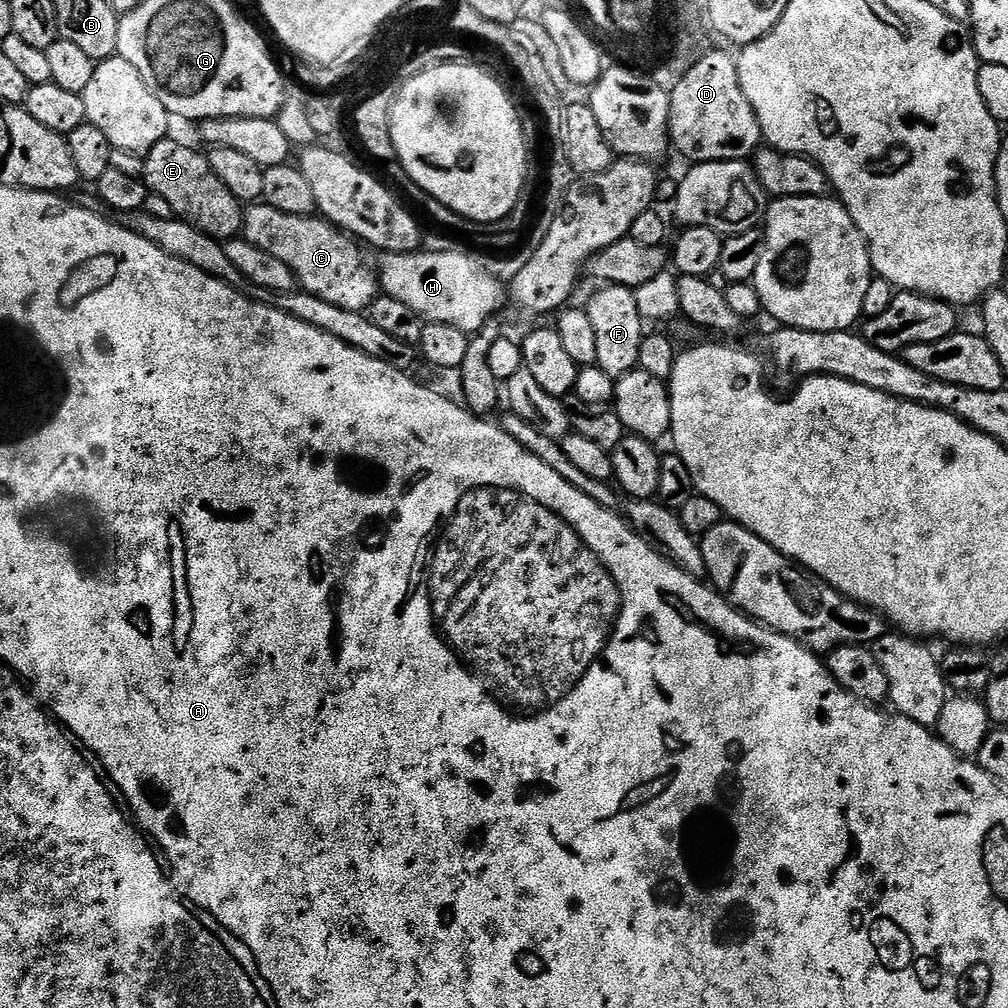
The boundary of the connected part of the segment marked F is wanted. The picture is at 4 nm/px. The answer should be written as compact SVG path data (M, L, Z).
M621 284L600 286L596 293L586 301L590 322L596 331L598 358L595 367L606 370L613 378L630 374L640 367L639 355L646 335L646 321L640 316L636 293Z

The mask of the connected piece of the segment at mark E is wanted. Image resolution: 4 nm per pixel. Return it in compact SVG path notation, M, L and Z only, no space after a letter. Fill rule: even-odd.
M165 138L158 141L144 156L142 181L149 193L166 198L166 202L170 202L170 210L177 220L185 220L187 224L202 230L207 236L212 236L221 242L239 237L244 227L245 205L238 198L234 198L234 194L230 194L230 190L226 190L224 183L219 180L218 174L214 174L214 170L210 170L210 162L203 151L199 152L198 149L191 148L190 145L183 144L180 140L172 139Z

